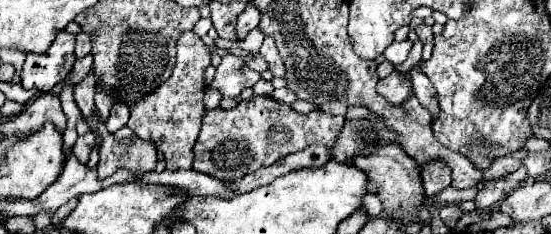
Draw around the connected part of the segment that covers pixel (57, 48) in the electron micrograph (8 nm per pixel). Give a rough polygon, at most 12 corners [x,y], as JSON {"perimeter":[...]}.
{"perimeter":[[59,31],[45,55],[27,55],[21,85],[45,93],[75,63],[75,35]]}

